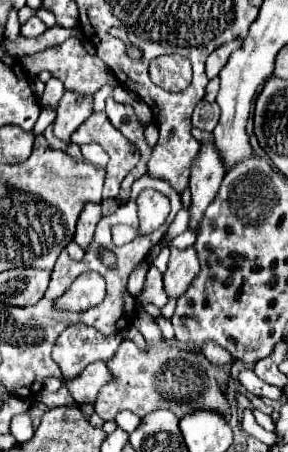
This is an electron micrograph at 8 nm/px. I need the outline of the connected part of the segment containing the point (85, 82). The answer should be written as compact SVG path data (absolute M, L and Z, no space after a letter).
M70 37L66 39L64 43L50 47L46 51L40 51L40 53L34 53L34 55L26 55L20 59L22 63L22 69L30 75L30 77L36 77L42 73L42 71L50 71L52 77L60 79L64 83L64 89L70 91L70 93L78 93L78 95L94 95L100 87L104 85L112 85L112 87L118 87L118 79L114 77L114 73L110 73L110 69L106 67L104 61L100 61L98 57L94 55L88 55L82 41L76 39L76 37Z

